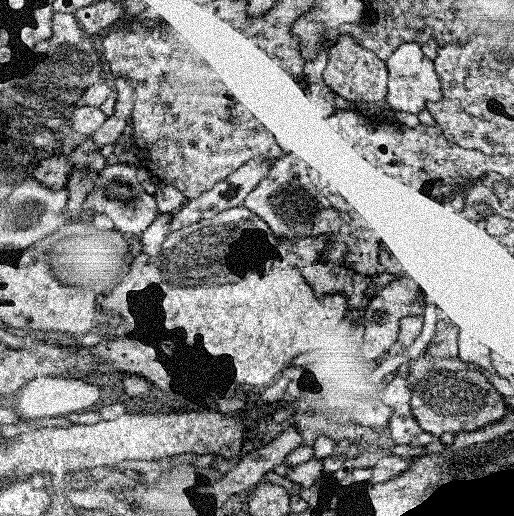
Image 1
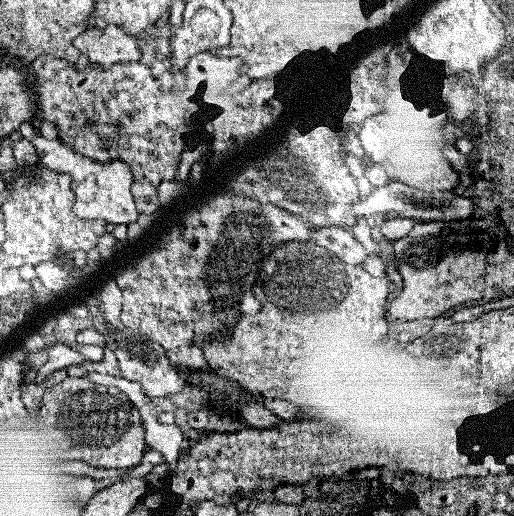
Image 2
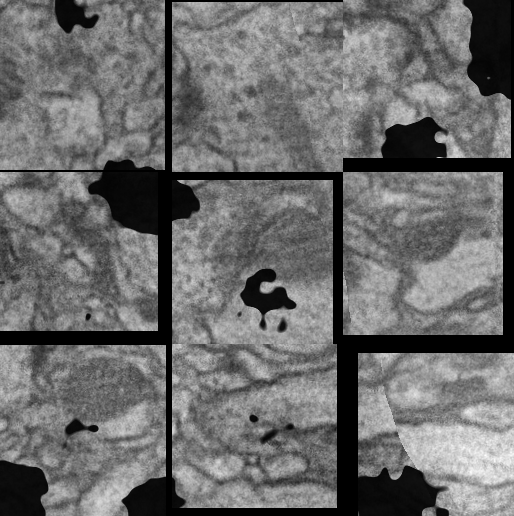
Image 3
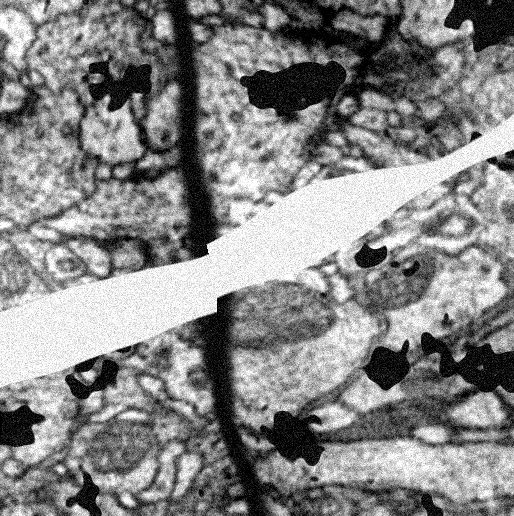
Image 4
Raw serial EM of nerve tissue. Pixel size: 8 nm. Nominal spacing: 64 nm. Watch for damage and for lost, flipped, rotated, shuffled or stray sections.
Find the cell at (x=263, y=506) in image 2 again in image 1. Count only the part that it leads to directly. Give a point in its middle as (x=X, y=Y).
(x=269, y=504)

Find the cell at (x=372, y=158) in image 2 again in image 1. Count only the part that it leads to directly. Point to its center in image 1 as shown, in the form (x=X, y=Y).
(x=88, y=119)

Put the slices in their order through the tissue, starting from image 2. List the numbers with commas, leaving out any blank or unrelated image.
2, 3, 4, 1

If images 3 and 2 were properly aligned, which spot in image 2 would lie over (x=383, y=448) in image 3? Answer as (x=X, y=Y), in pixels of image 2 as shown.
(x=354, y=481)

